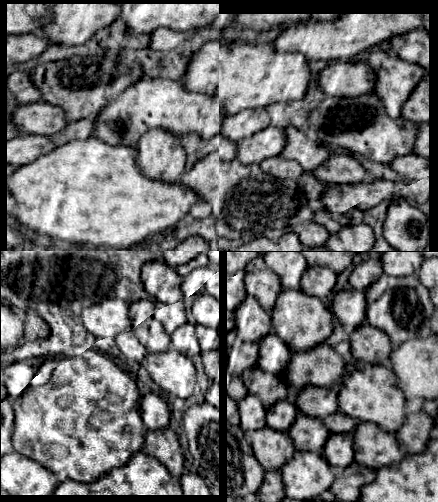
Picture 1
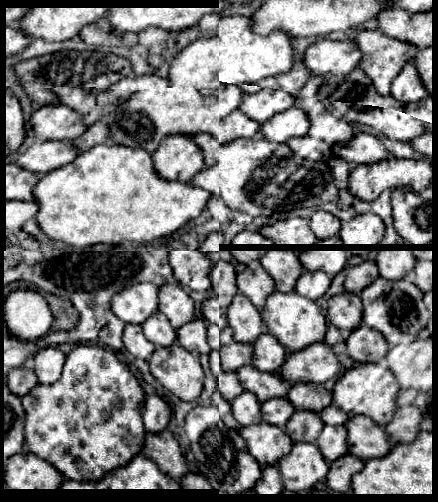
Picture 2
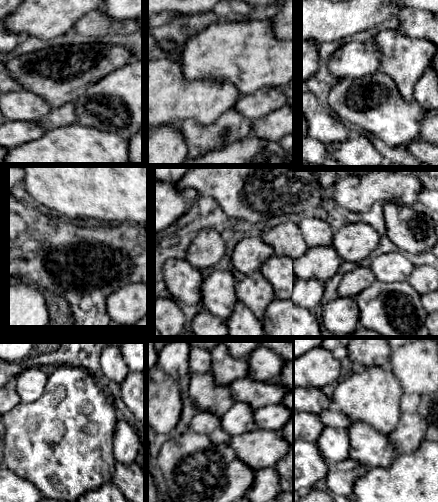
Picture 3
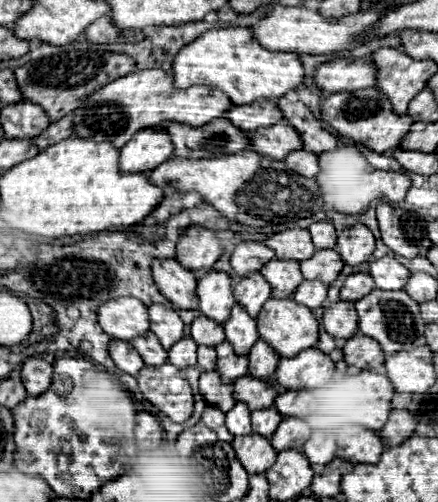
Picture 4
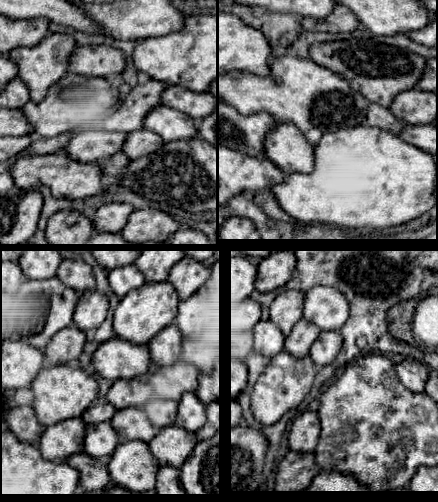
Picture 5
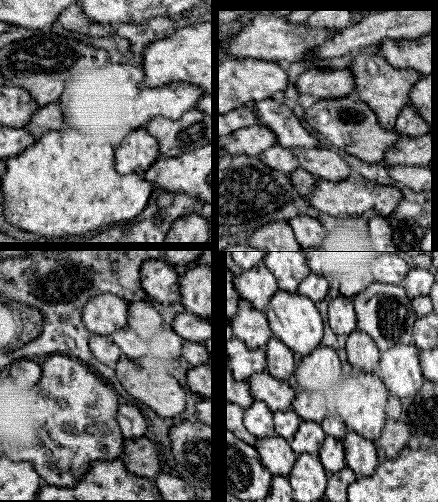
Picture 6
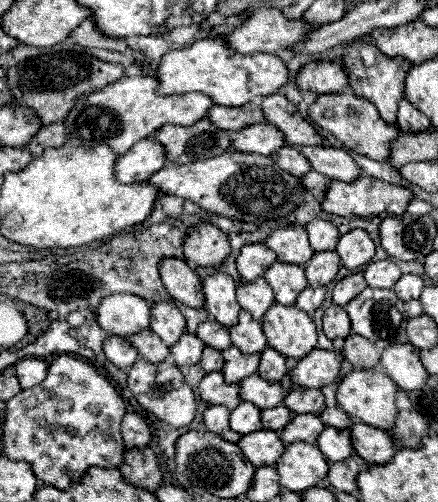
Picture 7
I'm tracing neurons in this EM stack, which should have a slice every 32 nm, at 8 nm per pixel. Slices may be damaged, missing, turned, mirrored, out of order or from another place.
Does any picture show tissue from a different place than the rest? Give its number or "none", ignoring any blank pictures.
none

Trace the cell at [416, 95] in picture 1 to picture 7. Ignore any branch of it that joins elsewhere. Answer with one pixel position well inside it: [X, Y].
[410, 121]

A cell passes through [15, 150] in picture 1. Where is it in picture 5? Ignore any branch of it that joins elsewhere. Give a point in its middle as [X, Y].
[431, 140]

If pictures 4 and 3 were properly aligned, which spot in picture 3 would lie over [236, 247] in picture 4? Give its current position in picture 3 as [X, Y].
[237, 246]

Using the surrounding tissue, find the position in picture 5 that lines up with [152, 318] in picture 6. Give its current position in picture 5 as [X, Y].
[279, 307]

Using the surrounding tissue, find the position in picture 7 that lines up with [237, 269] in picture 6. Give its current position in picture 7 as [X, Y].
[239, 278]

